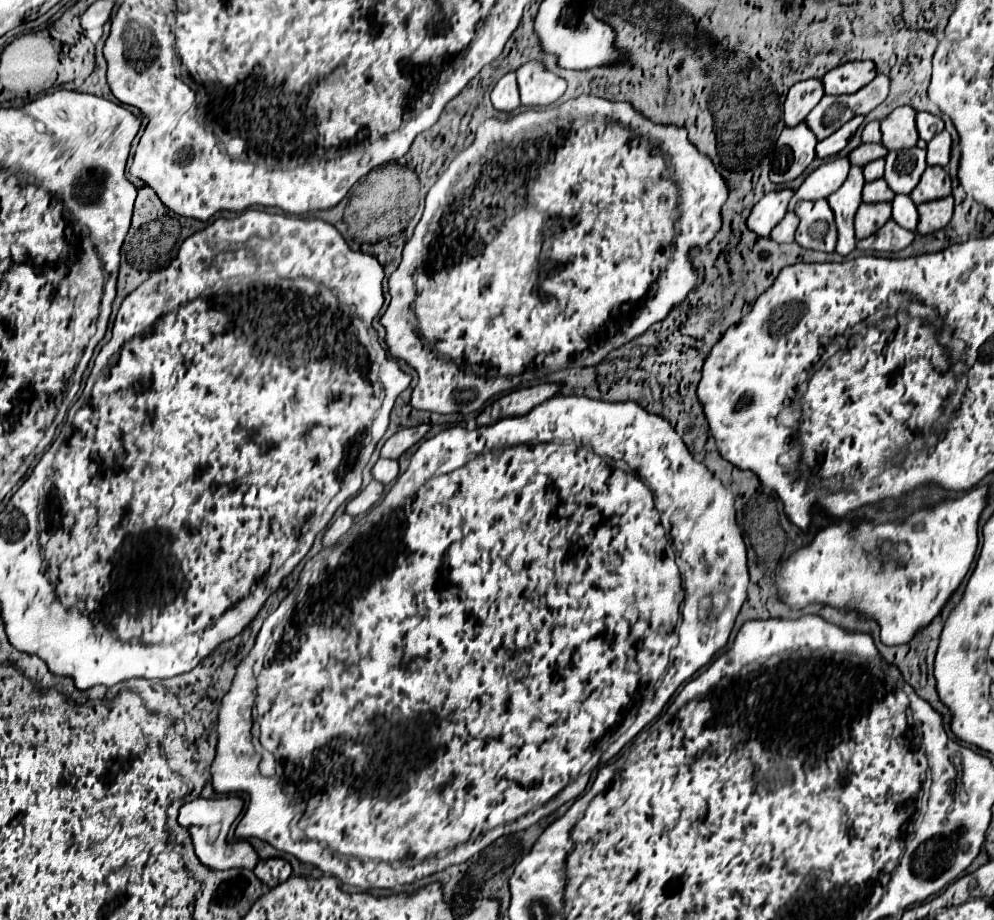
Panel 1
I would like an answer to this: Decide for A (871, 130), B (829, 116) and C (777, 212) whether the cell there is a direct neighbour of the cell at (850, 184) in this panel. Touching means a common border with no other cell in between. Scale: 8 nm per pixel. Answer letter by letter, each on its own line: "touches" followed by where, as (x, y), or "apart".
A: apart
B: apart
C: apart

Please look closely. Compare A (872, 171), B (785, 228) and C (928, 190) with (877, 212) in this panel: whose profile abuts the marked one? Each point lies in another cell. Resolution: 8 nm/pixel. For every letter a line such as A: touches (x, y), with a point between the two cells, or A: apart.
A: apart
B: apart
C: apart

